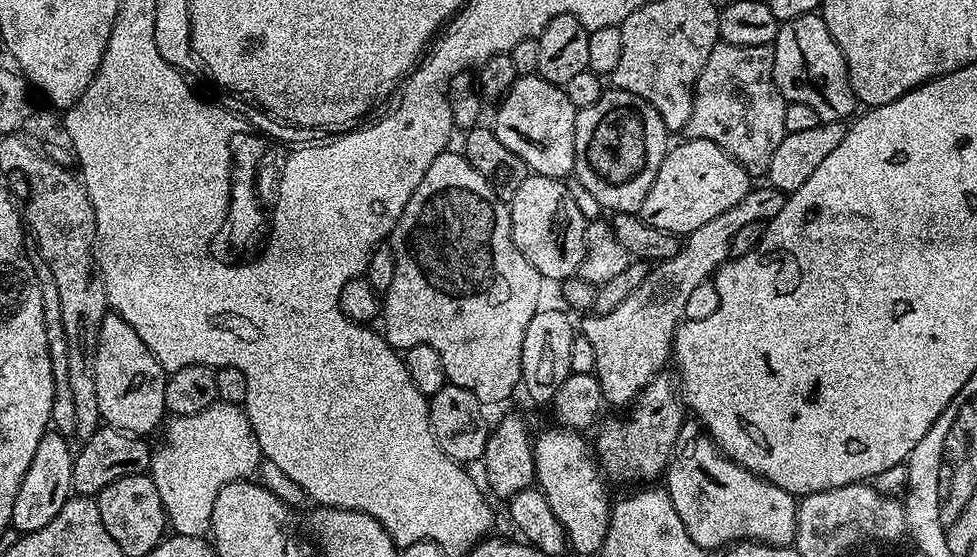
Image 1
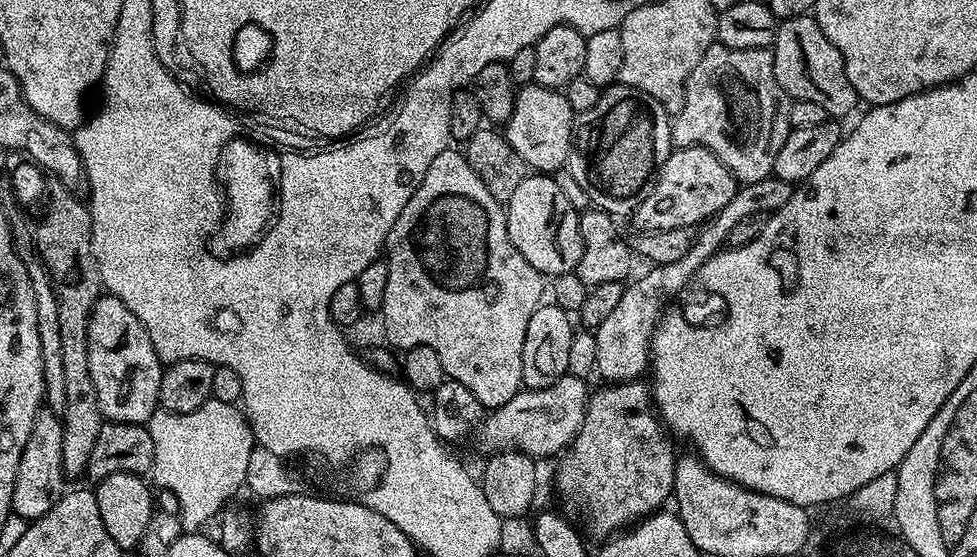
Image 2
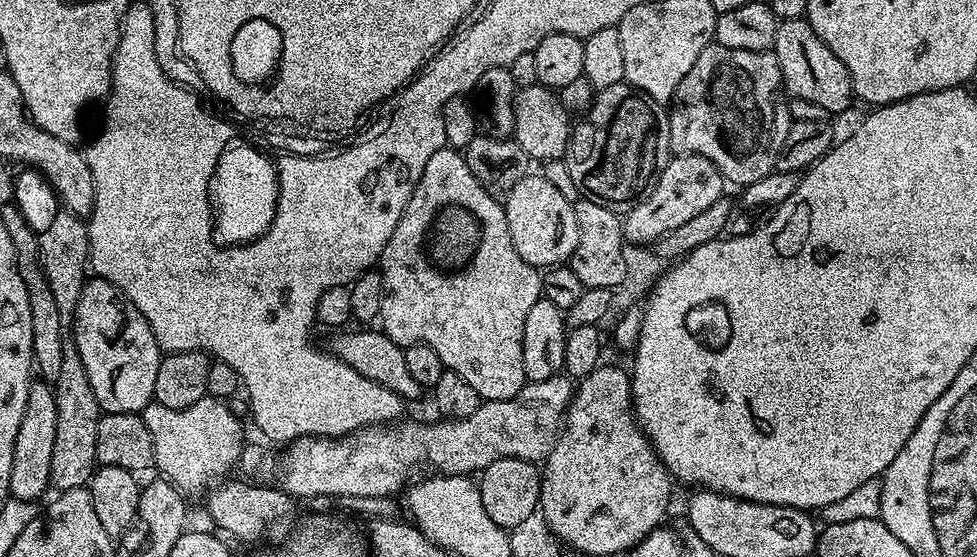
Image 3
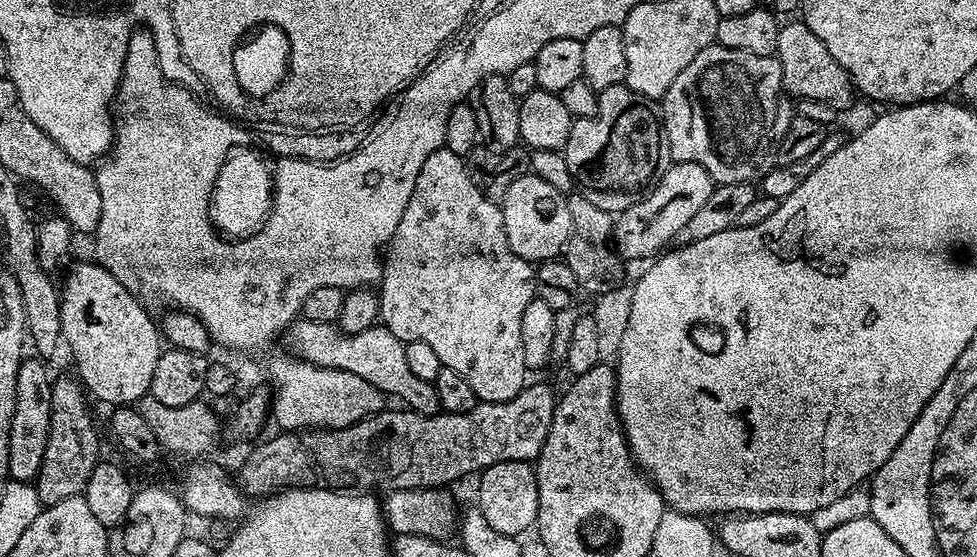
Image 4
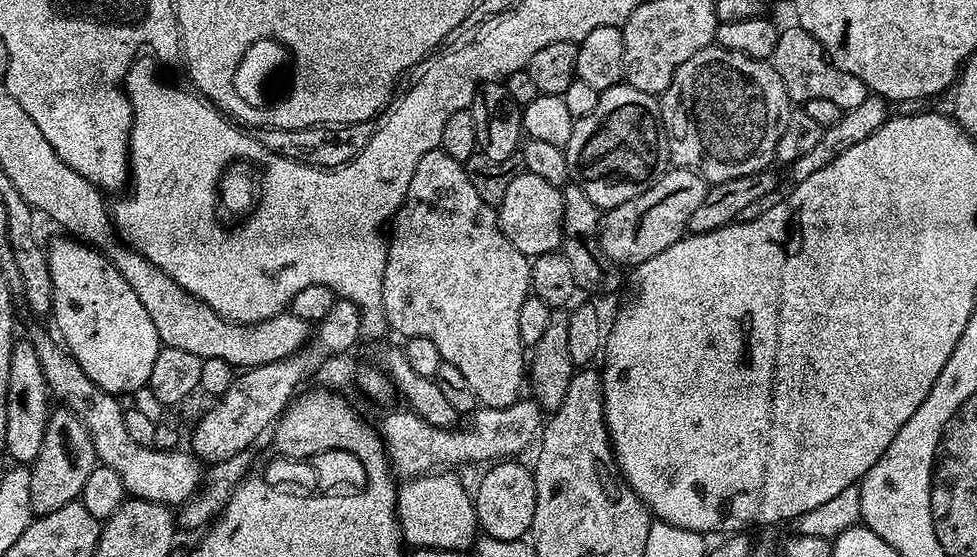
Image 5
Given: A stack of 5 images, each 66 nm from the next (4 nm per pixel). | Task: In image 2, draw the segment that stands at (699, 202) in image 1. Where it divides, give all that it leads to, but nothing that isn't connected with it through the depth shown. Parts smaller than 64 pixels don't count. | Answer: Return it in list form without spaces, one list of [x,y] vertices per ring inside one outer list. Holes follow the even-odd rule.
[[[676,148],[666,158],[656,176],[654,190],[637,206],[634,213],[636,228],[642,232],[695,229],[711,220],[712,216],[734,198],[738,181],[730,169],[710,150],[705,148]]]

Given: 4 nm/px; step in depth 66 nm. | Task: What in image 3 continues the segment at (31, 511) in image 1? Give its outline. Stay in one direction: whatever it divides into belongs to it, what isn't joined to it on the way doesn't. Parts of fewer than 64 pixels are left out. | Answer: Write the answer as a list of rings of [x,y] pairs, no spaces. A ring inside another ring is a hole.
[[[34,382],[26,398],[26,414],[22,414],[22,426],[18,426],[18,438],[14,438],[14,466],[10,466],[9,493],[20,500],[39,501],[44,491],[49,491],[50,462],[54,462],[54,434],[58,434],[58,406],[51,384]]]

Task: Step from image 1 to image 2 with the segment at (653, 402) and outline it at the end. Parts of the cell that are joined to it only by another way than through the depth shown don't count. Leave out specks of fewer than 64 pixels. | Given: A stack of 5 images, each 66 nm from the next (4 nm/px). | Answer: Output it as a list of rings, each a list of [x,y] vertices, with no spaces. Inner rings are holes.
[[[643,379],[608,382],[603,386],[605,388],[597,392],[595,389],[589,395],[584,421],[563,453],[564,461],[556,472],[556,484],[566,495],[576,499],[578,507],[584,508],[588,515],[584,520],[587,535],[608,538],[665,507],[664,499],[673,495],[678,456],[672,453],[673,441],[654,411],[649,385]]]

